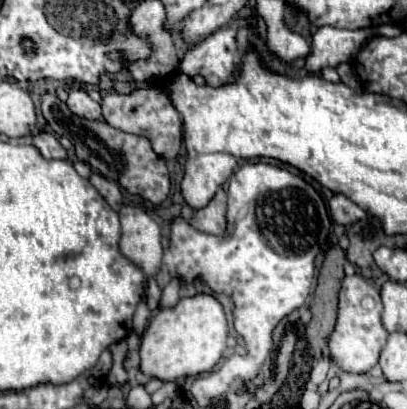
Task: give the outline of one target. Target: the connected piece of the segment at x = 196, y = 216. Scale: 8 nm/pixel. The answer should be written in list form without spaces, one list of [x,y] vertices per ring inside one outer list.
[[[219,188],[205,208],[191,208],[189,204],[185,204],[181,216],[197,230],[221,236],[225,232],[225,200],[227,200],[225,190]]]

